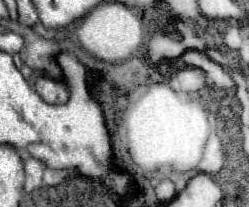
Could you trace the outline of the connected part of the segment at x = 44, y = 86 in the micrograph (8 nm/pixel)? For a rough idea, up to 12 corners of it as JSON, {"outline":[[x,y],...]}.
{"outline":[[35,81],[35,91],[49,103],[67,101],[63,81]]}

